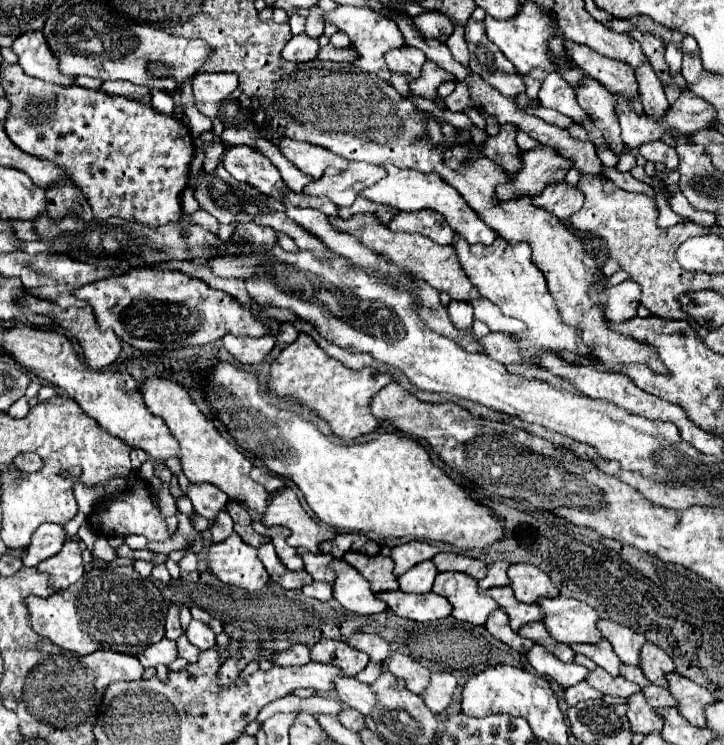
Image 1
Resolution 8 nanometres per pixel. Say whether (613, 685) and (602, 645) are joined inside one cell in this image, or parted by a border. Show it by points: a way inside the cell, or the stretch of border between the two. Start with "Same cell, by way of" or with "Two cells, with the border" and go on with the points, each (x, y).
Two cells, with the border (575, 654), (585, 655), (586, 657), (588, 657), (588, 659), (594, 661), (596, 665), (603, 667), (610, 675), (620, 676)

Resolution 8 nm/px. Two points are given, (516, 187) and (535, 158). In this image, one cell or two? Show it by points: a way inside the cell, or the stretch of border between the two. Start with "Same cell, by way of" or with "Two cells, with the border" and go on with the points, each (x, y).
Same cell, by way of (530, 172)

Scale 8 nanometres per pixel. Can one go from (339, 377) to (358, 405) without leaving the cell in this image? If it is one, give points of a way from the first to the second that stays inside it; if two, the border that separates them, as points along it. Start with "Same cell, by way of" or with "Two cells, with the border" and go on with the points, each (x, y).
Same cell, by way of (361, 394)

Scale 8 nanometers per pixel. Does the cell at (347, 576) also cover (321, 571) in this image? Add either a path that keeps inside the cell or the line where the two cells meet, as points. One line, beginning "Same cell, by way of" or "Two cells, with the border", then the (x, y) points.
Two cells, with the border (333, 558), (333, 561), (329, 564), (329, 566), (332, 568), (332, 571), (335, 571), (337, 575), (336, 580), (333, 584)

